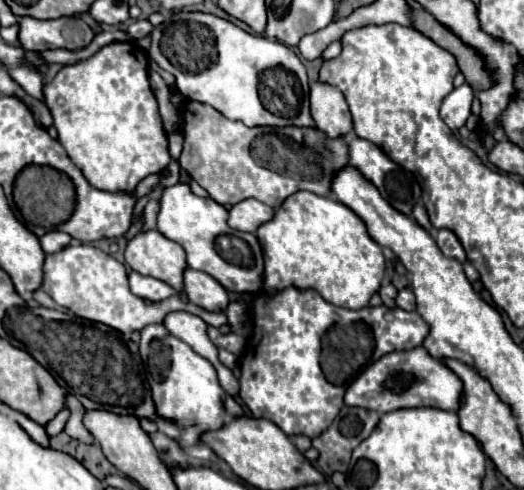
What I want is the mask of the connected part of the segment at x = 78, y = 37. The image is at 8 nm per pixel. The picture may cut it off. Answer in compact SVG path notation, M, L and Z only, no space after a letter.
M23 17L19 29L19 41L27 51L45 49L85 49L95 33L79 17L59 17L51 21L39 21L33 17Z

